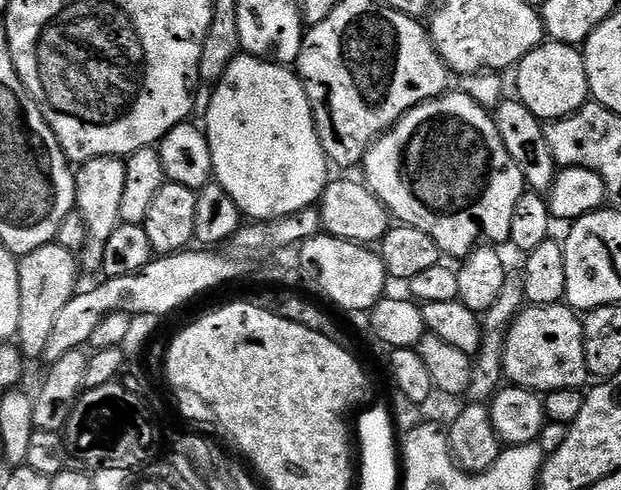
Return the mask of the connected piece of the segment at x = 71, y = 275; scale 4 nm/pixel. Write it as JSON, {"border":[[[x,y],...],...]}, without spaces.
{"border":[[[57,242],[46,244],[34,250],[29,256],[19,261],[21,274],[21,320],[18,340],[25,353],[43,353],[46,342],[56,329],[62,310],[70,298],[78,291],[76,279],[82,275],[78,256],[71,248],[64,248]]]}

